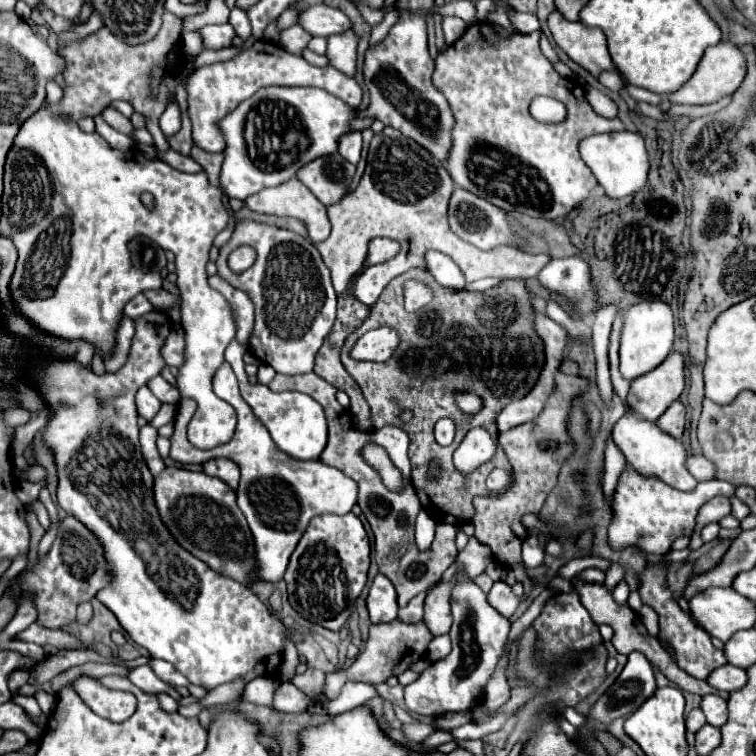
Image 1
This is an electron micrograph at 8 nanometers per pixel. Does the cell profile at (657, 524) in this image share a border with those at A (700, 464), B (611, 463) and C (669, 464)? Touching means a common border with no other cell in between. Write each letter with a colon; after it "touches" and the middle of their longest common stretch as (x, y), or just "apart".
A: touches (706, 481)
B: touches (616, 486)
C: touches (659, 479)

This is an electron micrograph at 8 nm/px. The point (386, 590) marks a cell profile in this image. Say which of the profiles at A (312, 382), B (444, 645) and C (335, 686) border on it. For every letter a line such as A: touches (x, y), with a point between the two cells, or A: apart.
A: touches (393, 587)
B: apart
C: touches (384, 623)

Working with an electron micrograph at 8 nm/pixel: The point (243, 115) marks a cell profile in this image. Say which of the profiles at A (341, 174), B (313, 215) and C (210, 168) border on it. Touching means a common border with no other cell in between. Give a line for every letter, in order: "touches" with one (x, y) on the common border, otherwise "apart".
A: touches (314, 159)
B: touches (268, 187)
C: touches (220, 169)

